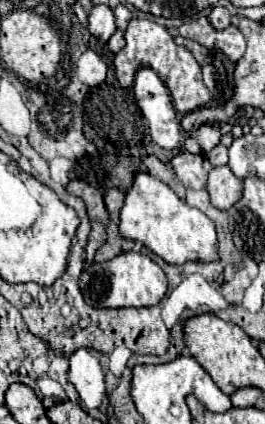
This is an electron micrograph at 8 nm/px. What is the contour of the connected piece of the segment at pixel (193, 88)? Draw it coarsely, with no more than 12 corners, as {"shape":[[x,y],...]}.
{"shape":[[130,20],[116,54],[124,88],[150,66],[188,114],[212,100],[200,64],[164,26]]}

